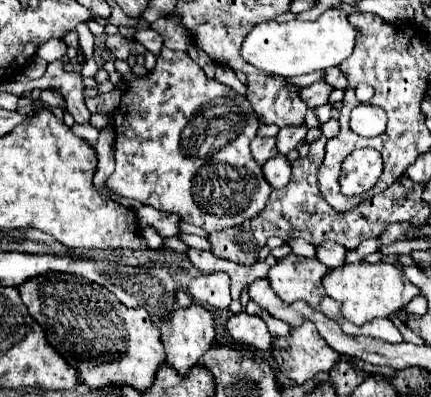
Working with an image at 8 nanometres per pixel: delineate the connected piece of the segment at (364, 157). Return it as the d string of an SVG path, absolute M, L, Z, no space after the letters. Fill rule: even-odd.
M356 149L342 163L340 185L344 195L362 195L370 191L382 173L382 157L376 149Z

